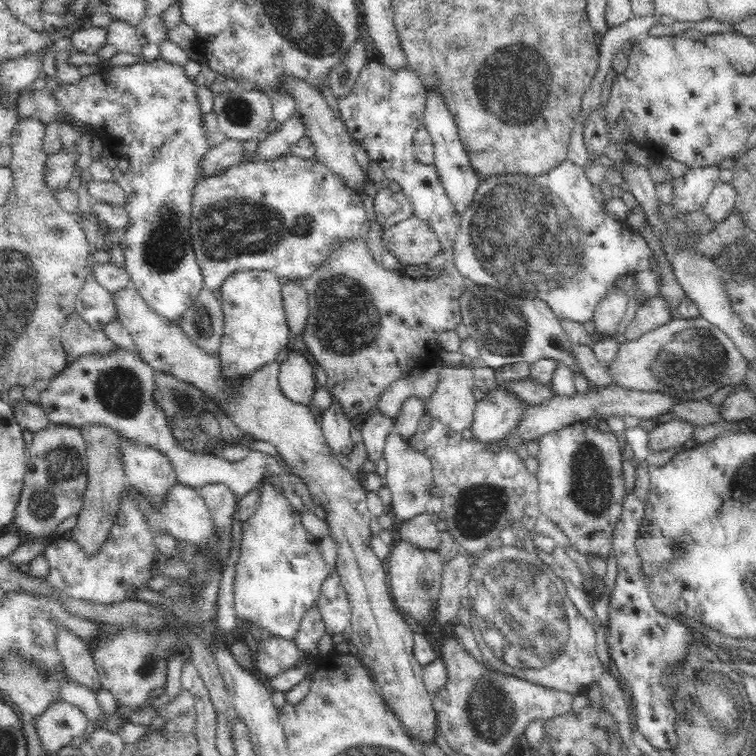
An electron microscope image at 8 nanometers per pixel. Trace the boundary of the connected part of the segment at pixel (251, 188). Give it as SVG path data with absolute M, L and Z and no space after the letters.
M286 154L268 162L251 162L249 159L240 160L227 166L222 174L196 180L189 190L188 230L194 255L203 277L203 287L211 292L216 291L220 288L220 284L222 284L224 278L228 278L230 274L234 274L240 270L264 270L276 278L288 278L288 281L292 283L294 283L294 280L308 278L308 276L316 273L324 265L324 262L328 260L330 255L340 251L340 246L344 242L358 242L358 240L365 239L370 226L368 226L368 214L366 213L366 206L364 206L362 199L361 194L346 184L344 177L330 170L323 162L316 159L315 156L308 158Z

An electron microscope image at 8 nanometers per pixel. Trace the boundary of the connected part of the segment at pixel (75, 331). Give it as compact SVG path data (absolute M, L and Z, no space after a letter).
M74 314L63 328L61 342L66 351L68 362L76 362L84 356L99 356L108 358L110 354L118 352L118 344L108 338L104 331L90 328L78 315Z

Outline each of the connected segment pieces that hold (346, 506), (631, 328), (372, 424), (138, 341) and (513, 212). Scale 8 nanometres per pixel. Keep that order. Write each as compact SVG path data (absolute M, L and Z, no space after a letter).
M276 361L270 362L262 366L256 374L248 376L248 380L244 382L245 386L241 391L240 399L233 399L232 403L224 401L224 399L219 400L223 402L223 406L225 406L225 410L228 411L234 424L245 434L249 435L252 440L266 440L276 446L282 458L286 459L288 463L292 463L294 472L302 477L306 486L308 486L313 504L320 503L326 508L325 522L332 527L332 539L336 541L337 564L335 570L339 575L342 588L350 605L350 624L348 628L350 637L348 641L352 642L357 648L355 656L364 663L376 686L380 686L382 694L390 703L392 712L400 719L407 733L412 736L416 732L421 732L425 738L434 740L434 733L432 733L432 730L434 730L432 723L435 719L434 707L431 696L427 694L422 682L422 666L414 660L412 654L412 635L416 628L404 621L401 618L401 614L393 606L389 592L386 589L386 580L384 579L386 572L382 568L382 561L376 558L374 553L366 546L366 540L375 532L374 518L368 511L368 507L366 507L367 493L361 489L361 482L359 480L353 479L352 476L343 471L341 466L338 466L325 456L325 448L328 446L325 446L320 427L317 425L316 412L310 411L306 405L296 405L289 402L282 395L277 379L278 373L279 364Z
M656 296L646 303L637 303L634 318L626 328L624 337L628 340L636 340L642 334L662 326L668 320L667 306L660 297Z
M376 412L368 415L366 422L359 430L361 432L361 447L366 464L376 466L380 462L384 433L390 427L394 427L394 420L388 420Z
M129 286L113 295L119 310L119 322L128 331L134 344L138 346L138 354L148 363L154 371L172 373L181 381L192 383L198 390L210 398L216 398L214 392L218 390L217 384L217 357L208 356L203 350L194 346L186 337L182 336L176 322L166 321L152 309L146 307L144 300Z
M568 159L561 162L558 166L551 168L547 173L540 176L530 176L524 174L506 174L495 178L488 178L480 181L478 191L476 192L476 202L474 206L461 217L460 228L454 240L454 249L451 253L457 268L465 278L470 278L478 284L486 284L486 286L504 286L508 292L514 294L522 294L522 296L531 296L531 298L542 298L546 300L557 316L563 318L572 318L577 322L584 323L592 318L592 312L596 308L596 304L600 302L600 298L604 298L609 291L616 288L616 280L619 276L652 273L654 279L659 284L663 282L665 270L661 268L661 262L657 258L655 248L650 245L648 237L644 237L642 233L632 229L625 219L612 218L606 213L605 205L600 204L594 198L590 179L586 176L585 168L572 164Z

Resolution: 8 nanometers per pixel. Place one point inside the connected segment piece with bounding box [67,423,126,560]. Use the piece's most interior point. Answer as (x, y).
(105, 476)

